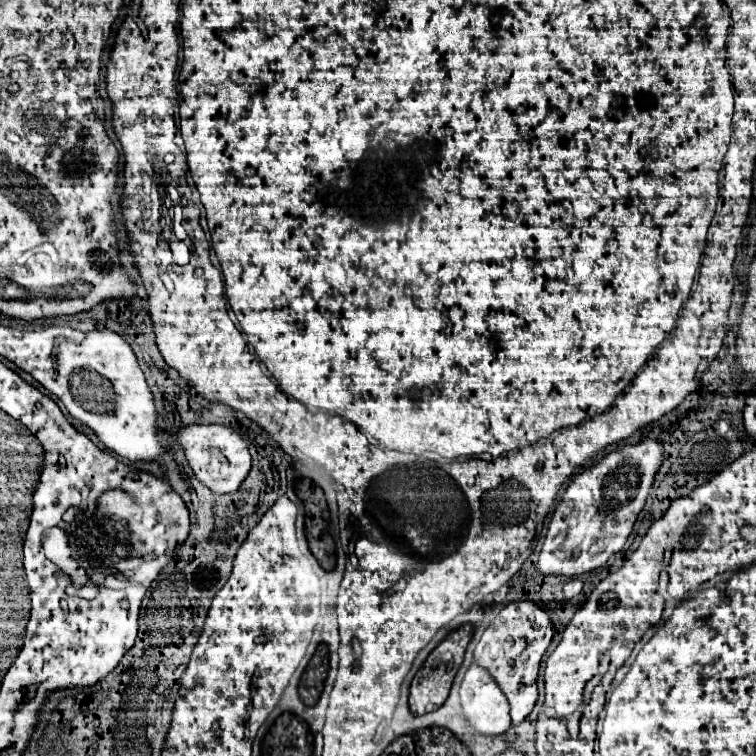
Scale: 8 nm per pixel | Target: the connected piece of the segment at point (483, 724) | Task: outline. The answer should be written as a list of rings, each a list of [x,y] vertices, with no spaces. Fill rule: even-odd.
[[[472,662],[460,686],[460,702],[466,722],[482,736],[500,736],[510,728],[510,708],[498,684]]]

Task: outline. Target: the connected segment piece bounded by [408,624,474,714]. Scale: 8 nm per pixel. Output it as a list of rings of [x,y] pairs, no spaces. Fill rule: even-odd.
[[[470,624],[454,630],[452,634],[448,634],[446,640],[442,640],[438,644],[438,648],[428,656],[428,660],[424,662],[424,666],[418,670],[416,678],[412,680],[412,686],[410,686],[410,698],[408,698],[408,704],[410,704],[410,710],[414,714],[426,714],[426,712],[432,712],[432,710],[438,710],[444,702],[446,702],[446,696],[450,692],[450,686],[452,686],[452,680],[462,664],[462,656],[464,656],[464,650],[472,638],[472,632],[474,628]],[[434,662],[438,662],[438,666],[434,666]]]

